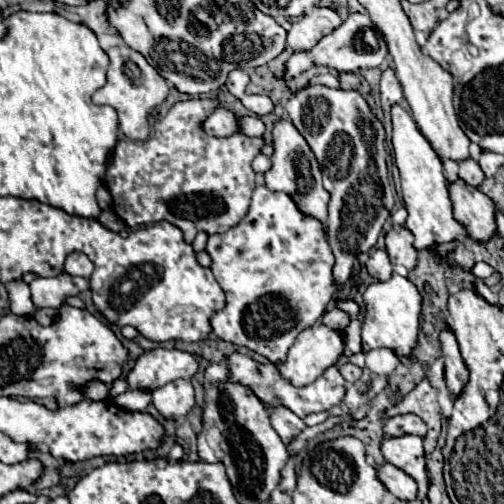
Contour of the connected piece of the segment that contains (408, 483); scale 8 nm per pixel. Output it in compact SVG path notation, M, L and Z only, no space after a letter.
M384 463L378 467L378 473L380 473L380 481L386 485L386 489L392 495L396 495L398 499L406 499L406 501L416 499L416 495L418 495L416 481L412 477L406 477L406 473L402 473L402 469L398 469L390 463Z

